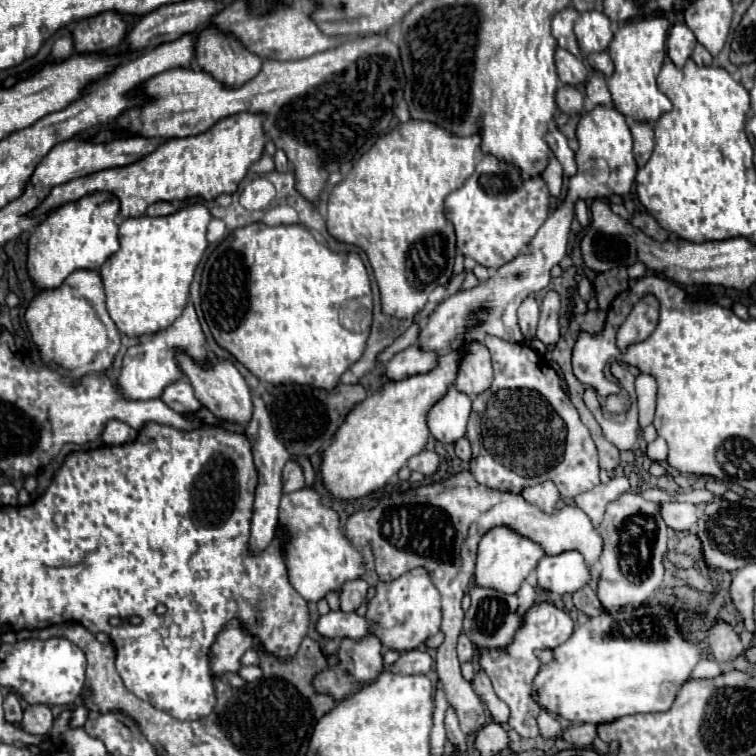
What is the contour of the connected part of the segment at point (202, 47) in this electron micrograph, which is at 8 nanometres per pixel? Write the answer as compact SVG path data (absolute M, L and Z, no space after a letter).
M209 26L199 32L199 42L197 42L197 54L195 54L195 64L211 74L217 82L221 82L225 88L241 88L245 82L253 80L263 66L263 60L249 50L245 50L233 36L221 34L215 26Z

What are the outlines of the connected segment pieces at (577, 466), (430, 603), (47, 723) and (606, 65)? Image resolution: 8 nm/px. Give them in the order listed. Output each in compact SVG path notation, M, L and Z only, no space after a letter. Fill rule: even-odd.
M485 336L485 346L491 352L495 380L493 386L473 398L473 412L467 426L467 440L473 448L471 474L473 478L493 490L509 490L521 494L529 486L541 482L555 482L563 500L573 500L577 494L591 490L599 484L599 460L587 426L579 420L579 414L567 394L561 388L557 372L529 346L511 344L497 336Z
M415 568L393 582L377 582L377 594L369 600L367 618L375 622L375 636L383 646L405 652L421 648L431 636L441 630L441 598L427 570Z
M33 704L33 706L27 706L25 712L23 712L23 722L21 722L21 728L29 734L49 734L51 726L55 722L55 716L51 712L49 706L45 704Z
M595 52L595 54L589 54L589 56L587 56L587 62L589 62L589 66L591 66L593 70L603 72L607 78L609 78L609 76L613 74L613 70L615 70L613 60L611 60L611 56L609 56L607 52Z

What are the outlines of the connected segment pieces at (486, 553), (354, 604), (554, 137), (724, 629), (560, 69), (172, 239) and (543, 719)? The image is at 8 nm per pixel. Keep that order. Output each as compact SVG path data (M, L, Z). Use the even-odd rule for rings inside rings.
M497 526L489 530L481 542L477 552L477 564L475 564L475 584L481 588L493 588L501 590L505 594L515 594L523 580L537 568L537 562L545 556L545 552L531 540L515 534L513 530L505 526Z
M353 580L353 582L347 582L343 588L341 588L341 610L343 612L355 612L361 602L365 600L367 596L367 588L369 584L365 580Z
M553 130L553 132L547 132L547 134L545 134L545 142L547 142L549 148L553 150L555 158L561 162L561 166L563 166L563 174L565 174L565 180L569 180L573 174L577 174L575 152L569 148L567 138L565 138L559 130Z
M721 618L711 624L707 638L705 638L705 644L717 662L735 660L743 652L743 642L741 642L739 634L735 632L733 624L729 624Z
M563 48L555 50L555 66L557 66L557 74L561 84L569 84L569 86L579 86L585 82L587 78L587 70L581 58L569 54Z
M195 204L171 216L161 216L161 218L141 216L141 218L127 218L121 222L119 226L121 248L99 268L99 276L103 280L103 290L107 298L105 304L109 302L109 316L121 334L131 336L131 338L157 334L173 326L173 322L181 316L183 306L187 302L187 292L189 292L189 284L193 280L195 268L207 248L205 232L207 232L209 220L211 220L209 210L201 204Z
M541 708L541 714L539 714L539 730L543 736L551 736L551 738L557 738L561 736L561 724L559 724L559 718L555 714L549 714L549 710Z

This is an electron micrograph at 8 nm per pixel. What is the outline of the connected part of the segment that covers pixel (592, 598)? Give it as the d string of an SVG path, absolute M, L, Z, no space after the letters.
M585 586L585 588L577 590L577 592L573 594L573 604L575 604L575 608L577 608L579 612L587 614L589 618L605 612L603 606L601 606L601 602L599 602L599 598L597 598L597 594L591 590L591 586Z

